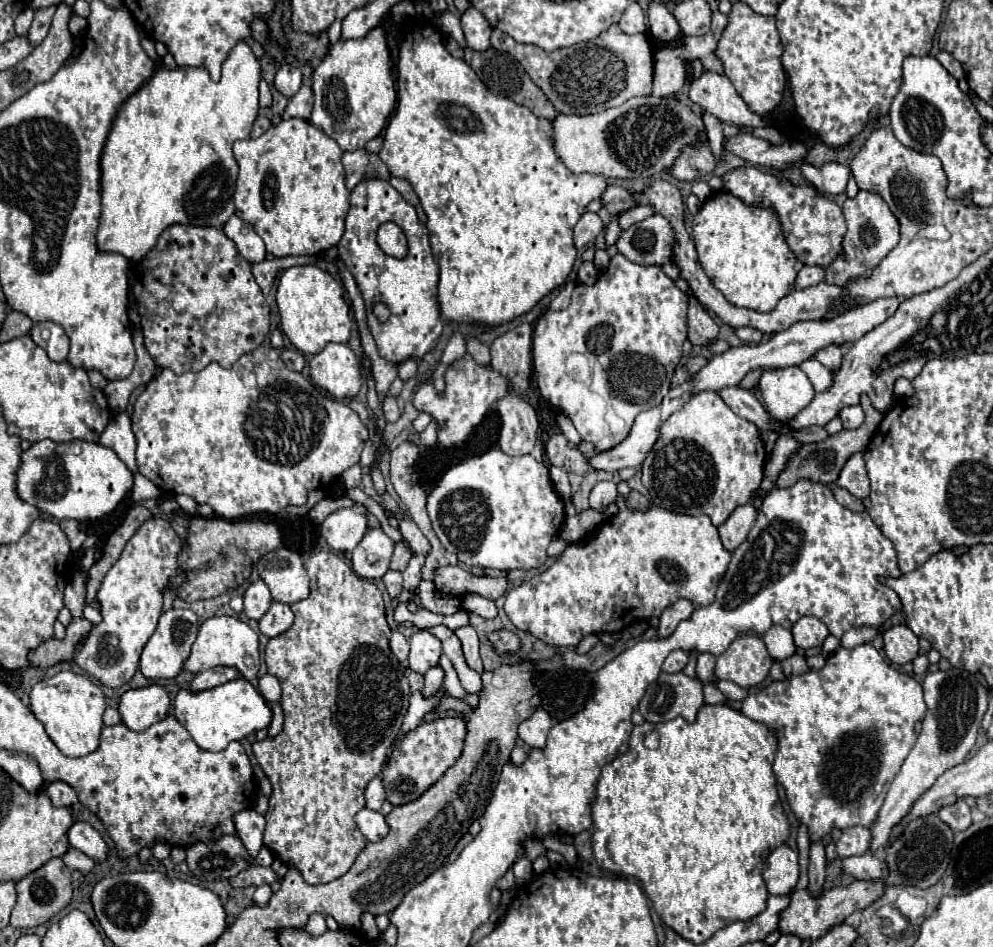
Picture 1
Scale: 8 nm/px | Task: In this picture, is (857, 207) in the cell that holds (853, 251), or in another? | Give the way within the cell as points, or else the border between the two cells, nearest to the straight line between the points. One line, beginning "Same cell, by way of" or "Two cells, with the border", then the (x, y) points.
Same cell, by way of (854, 230)

